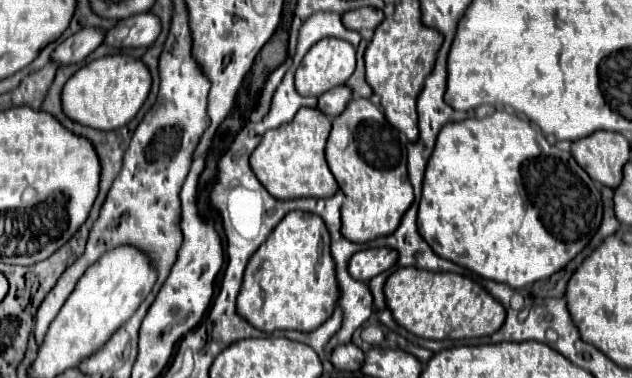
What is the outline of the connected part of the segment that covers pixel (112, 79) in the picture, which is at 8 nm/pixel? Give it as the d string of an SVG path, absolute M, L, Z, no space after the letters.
M116 53L94 59L92 63L80 67L62 89L62 107L68 117L82 125L90 125L102 131L120 129L130 123L140 107L146 103L152 89L152 75L144 61L132 55Z

